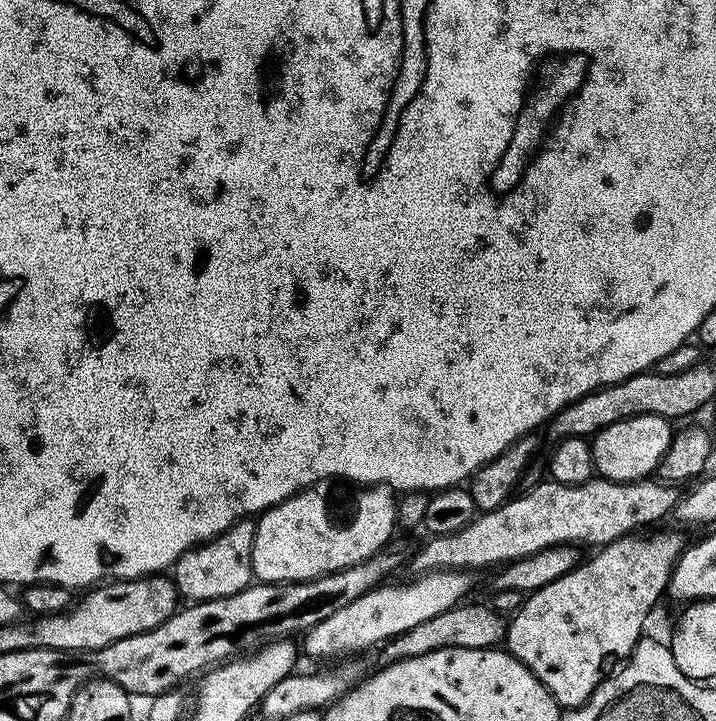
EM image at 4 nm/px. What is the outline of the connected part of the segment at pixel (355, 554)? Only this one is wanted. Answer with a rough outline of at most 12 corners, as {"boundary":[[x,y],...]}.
{"boundary":[[313,486],[261,512],[252,575],[297,584],[397,531],[383,486]]}

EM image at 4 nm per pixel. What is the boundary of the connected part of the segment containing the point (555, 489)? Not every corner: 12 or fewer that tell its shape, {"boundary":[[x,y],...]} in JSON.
{"boundary":[[548,478],[454,534],[412,572],[503,566],[603,546],[669,515],[656,478]]}

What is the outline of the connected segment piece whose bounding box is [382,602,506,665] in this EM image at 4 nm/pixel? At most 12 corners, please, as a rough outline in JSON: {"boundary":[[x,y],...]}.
{"boundary":[[462,602],[383,645],[385,665],[443,648],[495,648],[506,620]]}

